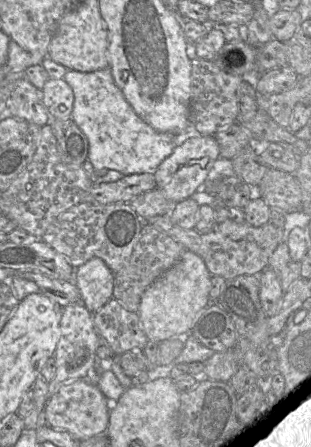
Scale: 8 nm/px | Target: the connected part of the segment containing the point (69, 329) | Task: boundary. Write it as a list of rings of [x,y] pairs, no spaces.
[[[74,303],[63,307],[60,320],[61,335],[57,343],[54,359],[56,362],[56,375],[48,384],[48,400],[58,392],[61,386],[77,381],[94,381],[98,358],[96,349],[100,336],[94,326],[94,316],[84,304]]]

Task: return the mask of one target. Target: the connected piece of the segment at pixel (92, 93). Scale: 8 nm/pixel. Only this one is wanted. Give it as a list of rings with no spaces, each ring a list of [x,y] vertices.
[[[109,68],[94,72],[79,72],[68,70],[63,77],[74,93],[74,104],[71,118],[84,133],[88,140],[88,160],[95,170],[108,169],[120,172],[123,176],[143,173],[154,173],[161,162],[168,157],[175,147],[184,141],[196,136],[195,129],[191,129],[174,134],[168,132],[158,132],[142,120],[125,99],[122,91],[116,85]]]

